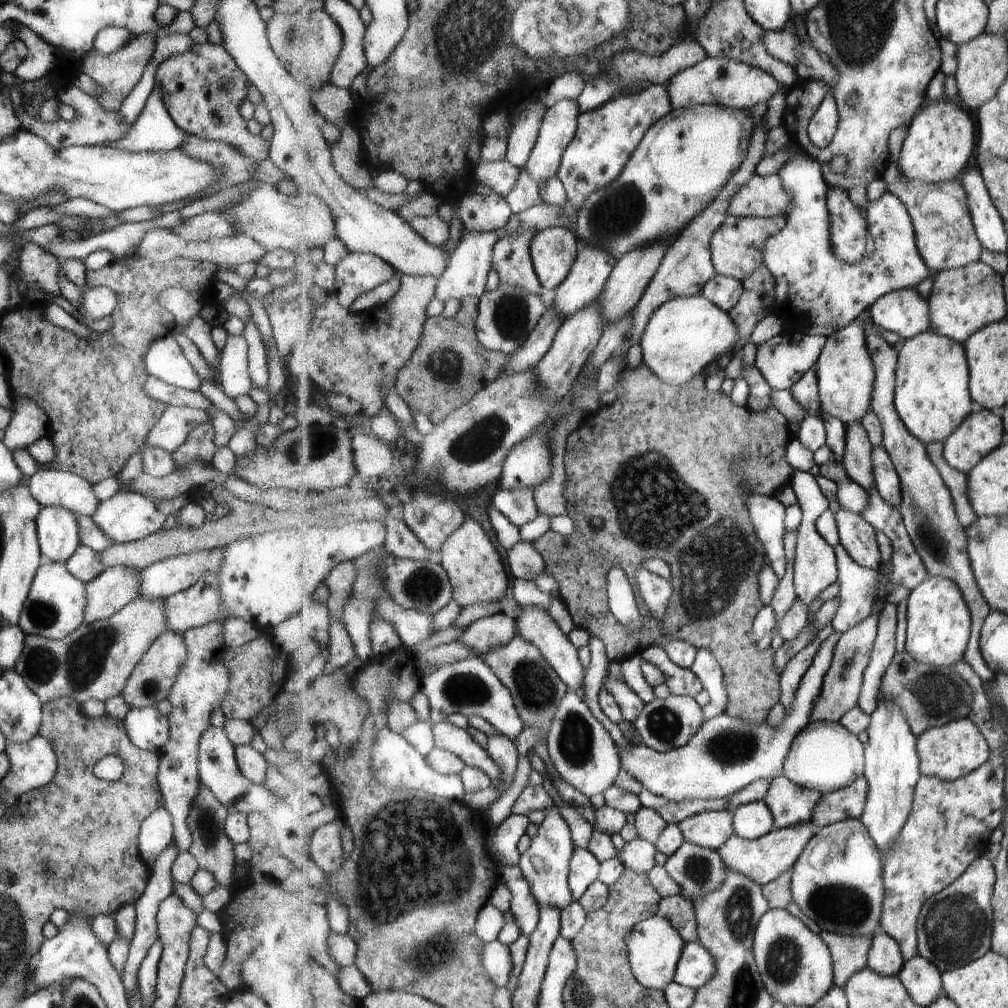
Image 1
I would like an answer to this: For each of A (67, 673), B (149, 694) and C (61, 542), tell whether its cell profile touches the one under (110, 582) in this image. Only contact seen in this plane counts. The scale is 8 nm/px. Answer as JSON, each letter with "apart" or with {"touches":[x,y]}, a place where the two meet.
{"A":{"touches":[110,614]},"B":"apart","C":"apart"}

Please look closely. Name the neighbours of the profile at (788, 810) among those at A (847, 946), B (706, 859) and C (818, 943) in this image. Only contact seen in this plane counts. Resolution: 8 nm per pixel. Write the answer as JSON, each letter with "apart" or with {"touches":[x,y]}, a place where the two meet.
{"A":"apart","B":"apart","C":"apart"}

